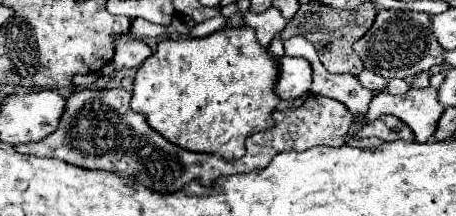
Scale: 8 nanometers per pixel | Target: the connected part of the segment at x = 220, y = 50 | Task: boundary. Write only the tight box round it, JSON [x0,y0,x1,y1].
[131,26,279,160]

